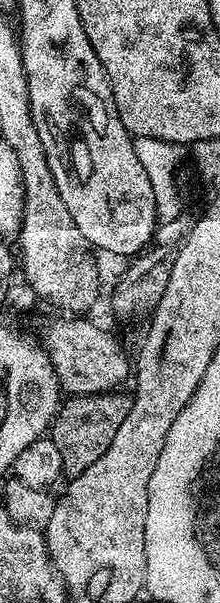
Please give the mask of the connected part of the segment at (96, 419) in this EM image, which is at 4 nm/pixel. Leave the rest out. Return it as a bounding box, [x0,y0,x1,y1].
[51,392,132,475]

